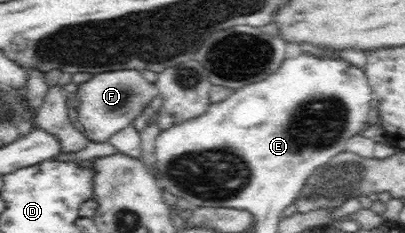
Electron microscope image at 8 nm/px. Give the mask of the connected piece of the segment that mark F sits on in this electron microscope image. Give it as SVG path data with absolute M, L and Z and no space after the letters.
M129 67L121 71L94 74L90 80L81 82L75 93L79 106L77 121L83 125L84 135L95 143L107 143L118 131L131 125L149 103L160 96L159 89L145 81L140 70Z

